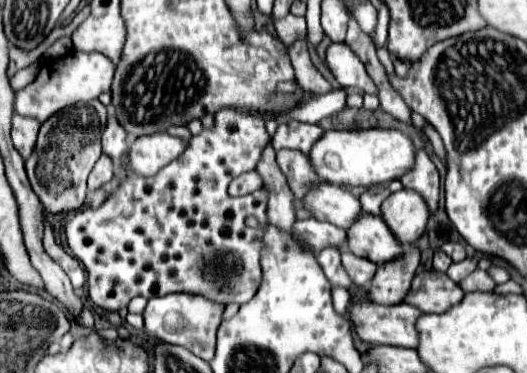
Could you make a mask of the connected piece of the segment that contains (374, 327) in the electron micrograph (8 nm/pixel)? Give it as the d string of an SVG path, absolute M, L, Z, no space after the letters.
M370 300L362 304L350 304L346 310L356 334L362 342L368 344L390 344L390 346L402 346L402 348L416 348L418 346L418 334L414 328L416 318L422 314L418 308L408 304L394 304L394 306L380 306Z

